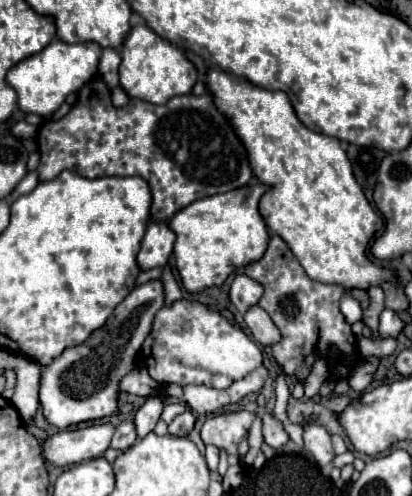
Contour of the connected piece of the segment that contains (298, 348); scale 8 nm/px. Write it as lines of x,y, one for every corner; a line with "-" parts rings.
276,234
270,238
268,250
262,260
246,266
244,272
264,286
264,296
260,298
258,306
268,312
282,334
282,338
272,344
272,356
278,362
280,370
292,380
292,384
304,384
314,368
314,362
320,358
328,362
332,380
348,380
354,368
362,362
362,356
358,352
352,326
346,322
338,304
342,292
352,294
362,304
368,300
368,294
364,290
346,290
342,286
330,286
310,280
286,242

